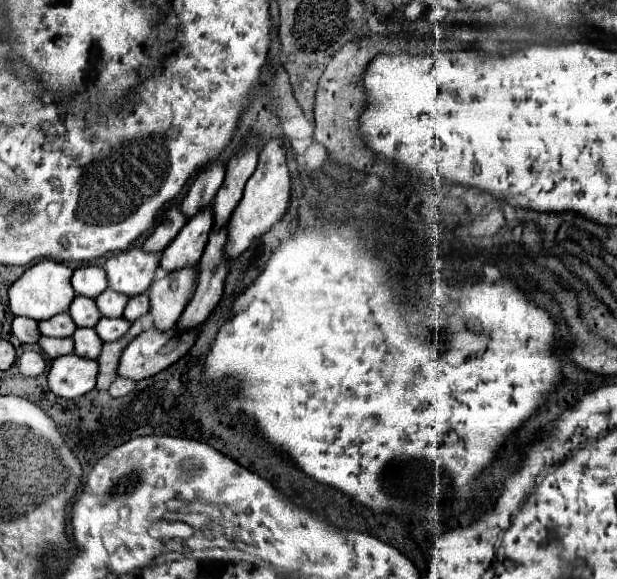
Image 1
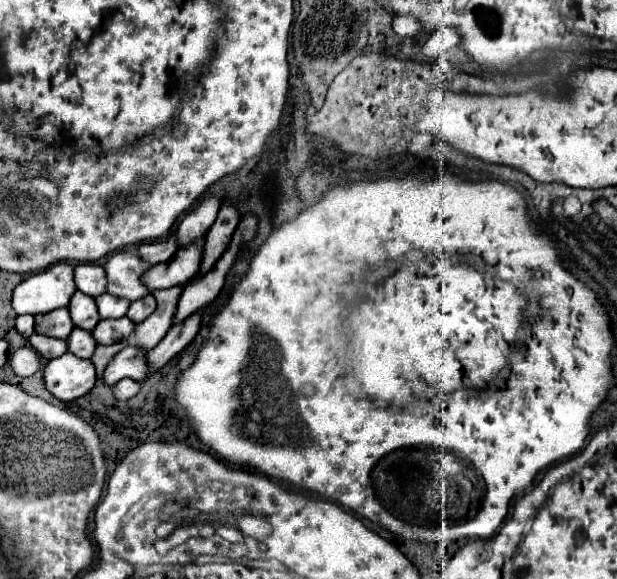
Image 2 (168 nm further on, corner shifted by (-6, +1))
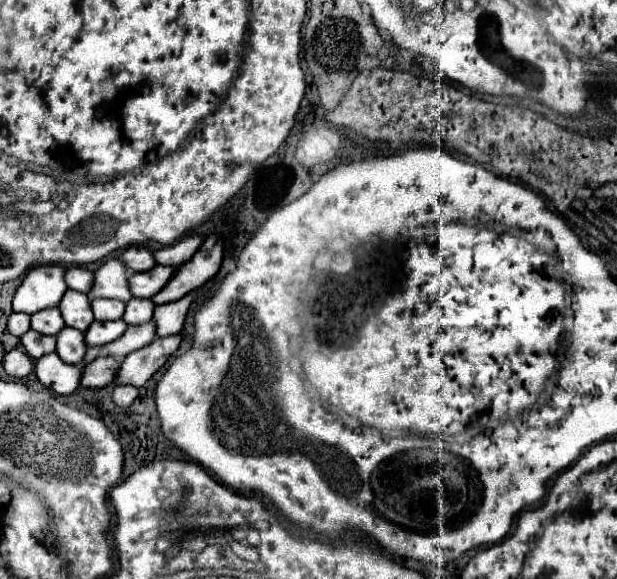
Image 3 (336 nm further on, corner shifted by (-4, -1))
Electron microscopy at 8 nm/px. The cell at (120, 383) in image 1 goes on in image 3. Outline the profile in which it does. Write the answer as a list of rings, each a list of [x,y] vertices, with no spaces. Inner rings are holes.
[[[116,384],[112,392],[112,400],[116,406],[130,406],[138,398],[138,388],[126,386],[126,384]]]

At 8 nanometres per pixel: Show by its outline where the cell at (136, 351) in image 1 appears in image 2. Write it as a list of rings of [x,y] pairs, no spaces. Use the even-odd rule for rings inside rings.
[[[128,346],[124,350],[120,350],[112,362],[108,364],[108,368],[104,370],[102,382],[108,386],[114,386],[120,378],[134,378],[138,382],[142,382],[144,378],[148,378],[148,366],[144,360],[144,350],[136,348],[136,346]]]

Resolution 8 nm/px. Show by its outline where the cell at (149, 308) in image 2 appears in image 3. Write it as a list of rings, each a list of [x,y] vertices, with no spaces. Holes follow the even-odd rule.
[[[132,298],[126,304],[126,312],[122,320],[126,324],[144,324],[152,318],[154,314],[154,302],[152,300],[142,300],[142,298]]]

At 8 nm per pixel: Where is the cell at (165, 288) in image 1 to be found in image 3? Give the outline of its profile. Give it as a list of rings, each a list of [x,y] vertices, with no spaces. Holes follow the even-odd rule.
[[[150,320],[140,326],[128,326],[128,330],[118,340],[102,346],[102,350],[104,350],[104,354],[110,354],[120,360],[130,352],[148,346],[154,338],[156,338],[156,322]]]

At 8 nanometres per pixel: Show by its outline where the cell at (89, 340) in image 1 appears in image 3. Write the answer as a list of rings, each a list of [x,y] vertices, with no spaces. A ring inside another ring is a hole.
[[[62,328],[62,332],[56,336],[56,354],[68,362],[68,364],[80,364],[86,354],[86,342],[84,334],[74,328]]]

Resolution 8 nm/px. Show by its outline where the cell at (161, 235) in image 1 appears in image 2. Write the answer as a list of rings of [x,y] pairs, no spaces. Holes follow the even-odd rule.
[[[172,234],[166,242],[146,242],[146,244],[140,244],[138,246],[138,256],[148,262],[150,266],[154,264],[162,264],[166,260],[170,260],[178,250],[178,244],[176,244],[176,236]]]

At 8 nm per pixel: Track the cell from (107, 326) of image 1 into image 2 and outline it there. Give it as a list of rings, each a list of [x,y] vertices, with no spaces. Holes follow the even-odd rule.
[[[116,318],[116,320],[100,320],[98,326],[92,330],[92,336],[98,344],[114,344],[126,340],[134,330],[134,322],[130,318]]]

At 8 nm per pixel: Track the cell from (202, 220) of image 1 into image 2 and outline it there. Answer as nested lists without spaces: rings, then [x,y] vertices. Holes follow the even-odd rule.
[[[190,244],[188,248],[178,250],[176,256],[172,256],[172,260],[148,268],[142,276],[142,282],[148,288],[148,292],[186,284],[198,274],[200,260],[202,260],[202,248]]]

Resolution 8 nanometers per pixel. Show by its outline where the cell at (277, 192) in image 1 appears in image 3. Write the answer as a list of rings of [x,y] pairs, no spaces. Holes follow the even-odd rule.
[[[190,292],[188,296],[180,298],[180,300],[176,300],[176,302],[168,302],[168,304],[156,306],[156,310],[154,310],[154,320],[156,320],[156,332],[158,332],[160,338],[182,332],[186,314],[188,314],[190,304],[194,302],[194,298],[196,298],[196,294]]]

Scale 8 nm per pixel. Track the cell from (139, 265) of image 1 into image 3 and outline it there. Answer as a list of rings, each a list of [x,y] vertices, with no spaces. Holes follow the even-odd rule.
[[[120,258],[106,260],[96,272],[94,272],[94,288],[90,292],[90,300],[94,298],[116,298],[122,302],[128,302],[130,288],[128,288],[128,268]]]

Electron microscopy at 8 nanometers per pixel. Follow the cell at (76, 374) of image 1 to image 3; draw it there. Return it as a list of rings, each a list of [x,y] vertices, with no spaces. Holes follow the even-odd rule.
[[[56,352],[42,356],[36,362],[36,376],[44,388],[56,392],[58,396],[70,396],[80,386],[80,366],[70,366],[58,358]]]

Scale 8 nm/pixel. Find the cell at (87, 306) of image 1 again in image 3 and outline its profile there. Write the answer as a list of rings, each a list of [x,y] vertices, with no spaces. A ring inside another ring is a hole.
[[[68,290],[60,302],[60,312],[62,318],[66,322],[66,326],[76,328],[80,332],[86,332],[88,326],[92,324],[94,316],[92,316],[92,308],[90,308],[90,300],[86,294],[76,292],[76,290]]]

